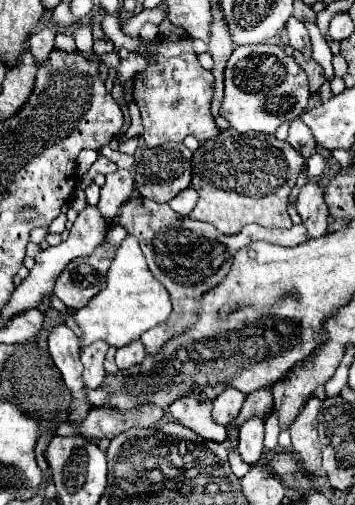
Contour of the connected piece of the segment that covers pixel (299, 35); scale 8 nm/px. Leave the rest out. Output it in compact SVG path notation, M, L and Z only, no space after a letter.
M290 18L286 22L286 30L288 30L288 38L290 38L290 44L294 50L300 50L306 58L312 56L312 44L310 44L310 36L308 36L308 30L302 22L298 22L296 18Z

